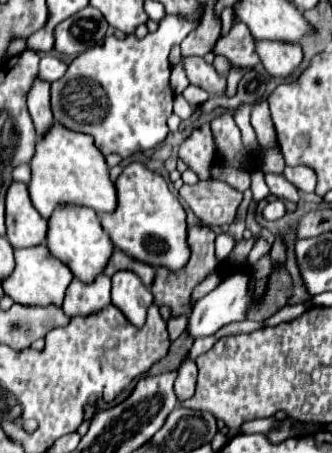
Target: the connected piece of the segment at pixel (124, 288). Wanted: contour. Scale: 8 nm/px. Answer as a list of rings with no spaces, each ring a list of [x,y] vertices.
[[[121,270],[113,276],[113,304],[135,328],[143,328],[147,310],[153,304],[153,294],[133,272]]]

